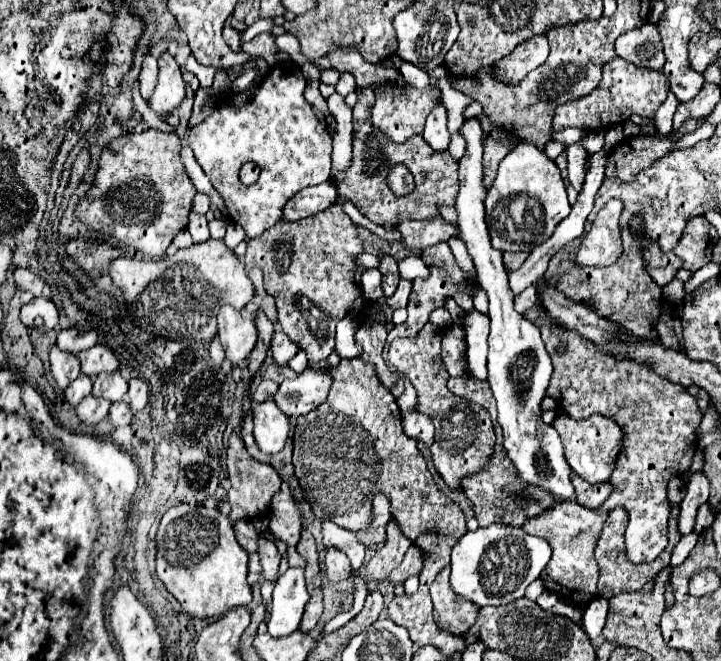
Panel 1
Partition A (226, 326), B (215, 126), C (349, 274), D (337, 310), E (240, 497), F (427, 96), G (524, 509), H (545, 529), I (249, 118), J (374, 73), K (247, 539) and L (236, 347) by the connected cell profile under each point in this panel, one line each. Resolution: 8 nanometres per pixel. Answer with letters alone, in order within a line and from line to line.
A L
B I
C D
E
F J
G
H
K

